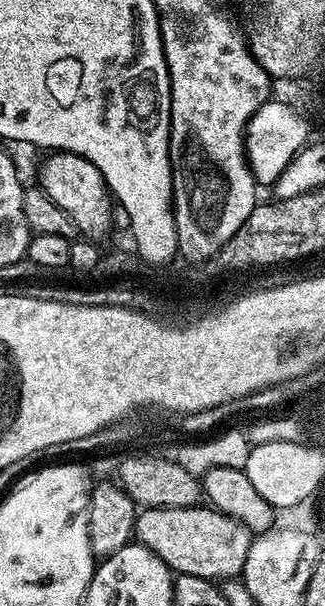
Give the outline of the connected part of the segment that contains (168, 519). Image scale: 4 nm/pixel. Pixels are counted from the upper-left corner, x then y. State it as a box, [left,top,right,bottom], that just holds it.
[133,505,251,581]

